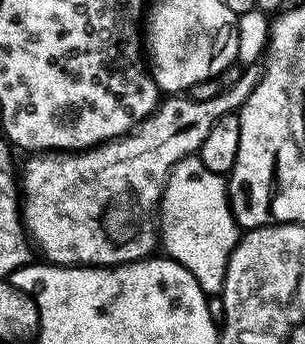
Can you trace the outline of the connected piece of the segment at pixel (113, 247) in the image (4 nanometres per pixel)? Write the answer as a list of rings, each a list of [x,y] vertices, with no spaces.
[[[245,65],[243,67],[243,74],[239,77],[238,80],[234,82],[231,86],[228,88],[221,89],[220,94],[214,96],[212,100],[192,100],[190,98],[187,98],[185,96],[168,96],[161,101],[160,105],[157,106],[156,111],[153,112],[152,115],[150,115],[149,118],[146,120],[142,120],[137,126],[133,128],[132,131],[129,132],[129,134],[124,134],[120,138],[113,138],[110,142],[103,142],[100,146],[94,146],[91,150],[81,150],[79,152],[72,152],[72,153],[64,153],[64,152],[36,152],[31,155],[32,158],[29,160],[28,163],[25,164],[24,170],[22,166],[22,173],[19,175],[18,178],[18,186],[19,189],[22,191],[22,217],[24,219],[24,228],[25,231],[31,239],[31,241],[34,243],[35,249],[36,246],[38,249],[41,250],[42,253],[44,253],[43,261],[45,263],[51,264],[53,266],[124,266],[128,262],[140,262],[144,258],[149,257],[153,253],[152,249],[157,249],[158,246],[158,215],[160,213],[160,198],[164,194],[164,186],[166,183],[168,183],[168,177],[170,176],[170,172],[175,168],[175,166],[180,163],[184,158],[189,157],[193,152],[199,151],[200,145],[203,144],[203,142],[206,140],[206,136],[210,136],[210,128],[214,128],[214,124],[221,118],[222,116],[226,116],[227,114],[235,114],[241,110],[241,108],[246,104],[246,100],[250,96],[250,92],[254,92],[254,88],[256,85],[260,83],[262,80],[262,76],[264,75],[263,69],[259,65],[257,66],[249,66]]]

